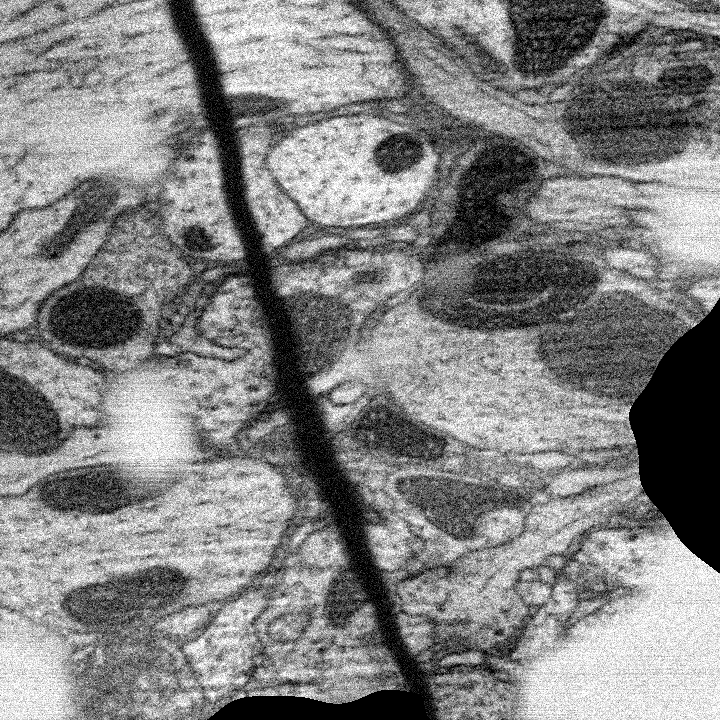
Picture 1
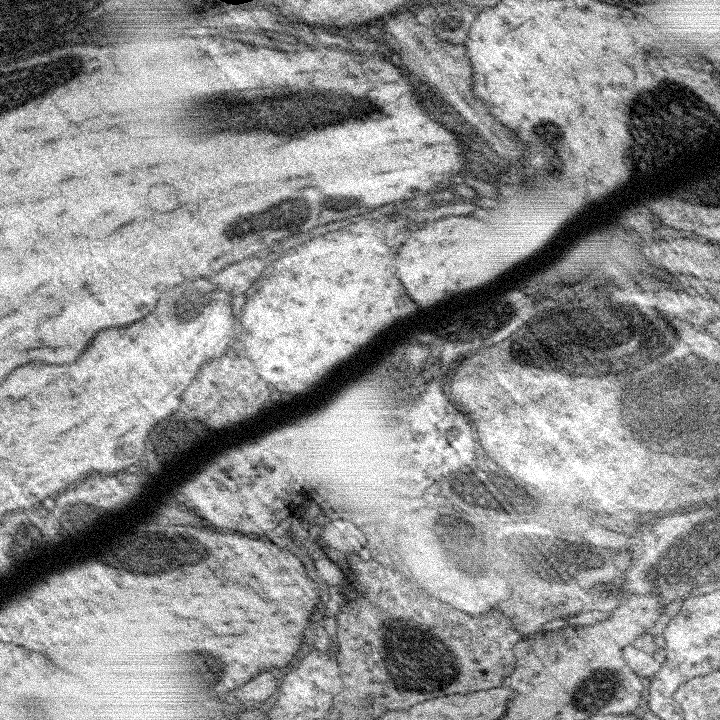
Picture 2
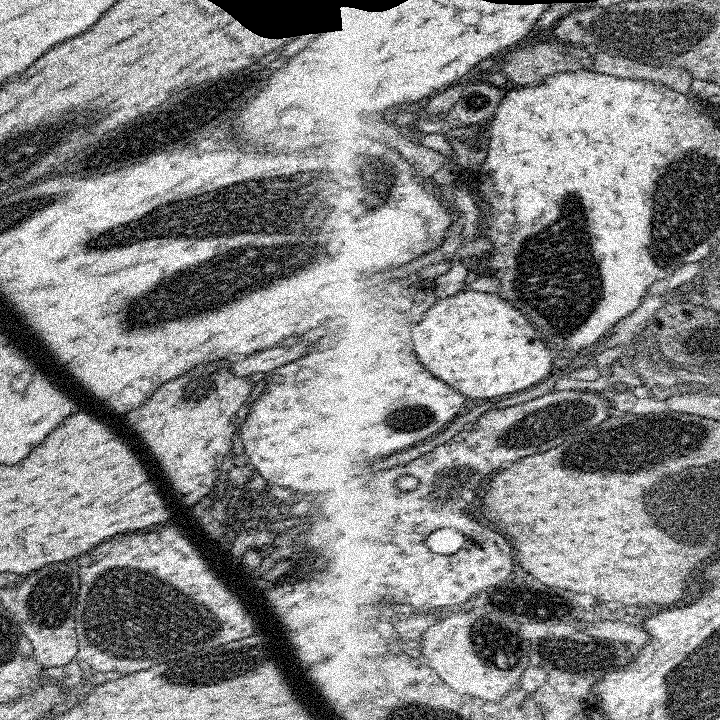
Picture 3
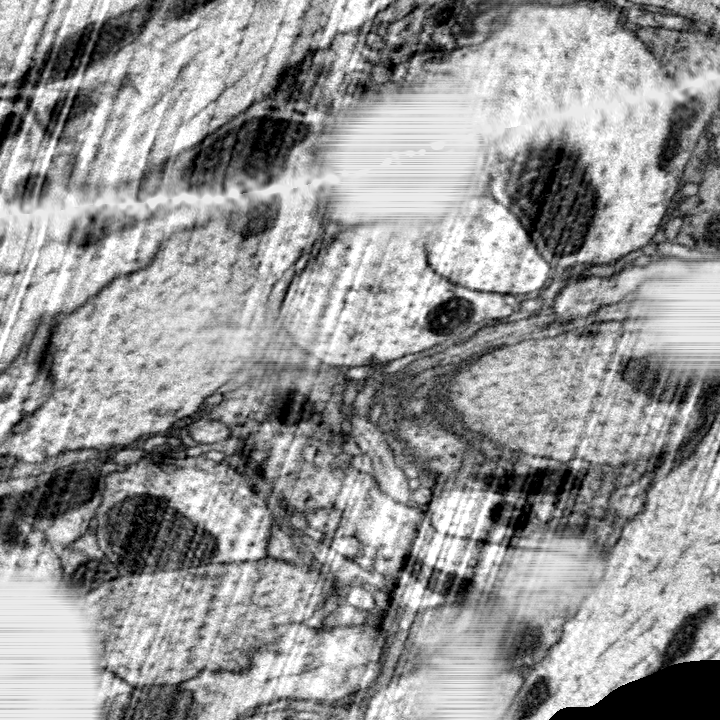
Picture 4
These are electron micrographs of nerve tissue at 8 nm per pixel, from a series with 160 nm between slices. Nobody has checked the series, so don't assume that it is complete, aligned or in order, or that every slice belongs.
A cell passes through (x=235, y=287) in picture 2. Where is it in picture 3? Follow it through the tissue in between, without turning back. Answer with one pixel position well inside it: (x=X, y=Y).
(x=268, y=360)

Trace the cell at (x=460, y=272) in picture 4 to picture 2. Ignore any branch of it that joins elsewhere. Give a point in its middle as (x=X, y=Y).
(x=470, y=278)

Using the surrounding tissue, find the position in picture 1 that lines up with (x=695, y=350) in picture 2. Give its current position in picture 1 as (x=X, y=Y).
(x=613, y=291)

